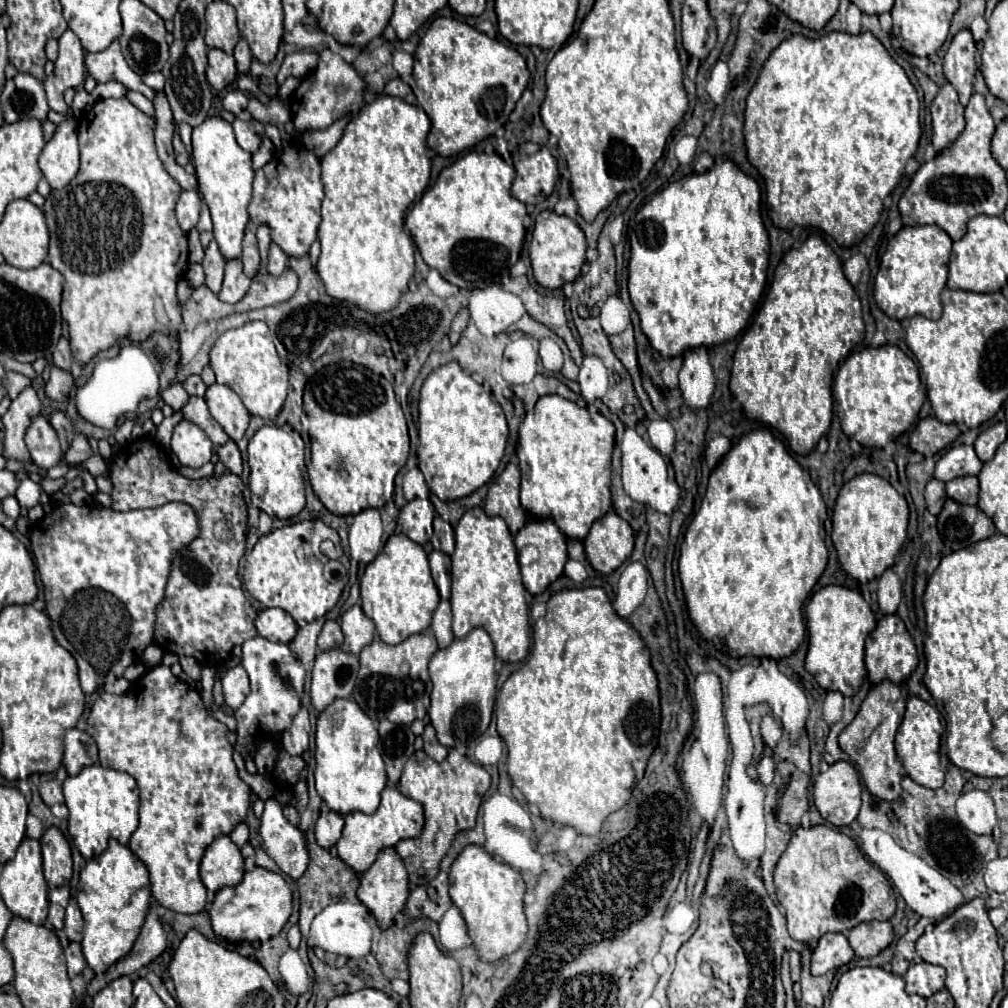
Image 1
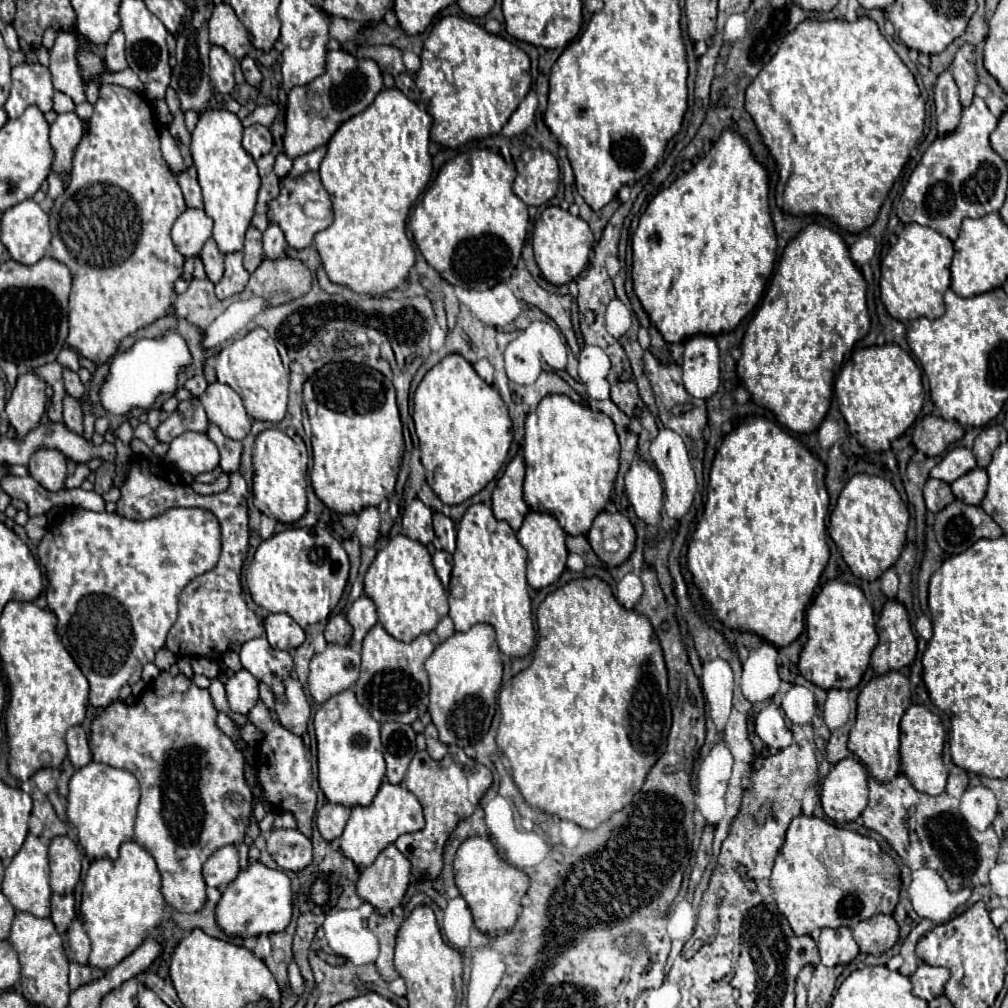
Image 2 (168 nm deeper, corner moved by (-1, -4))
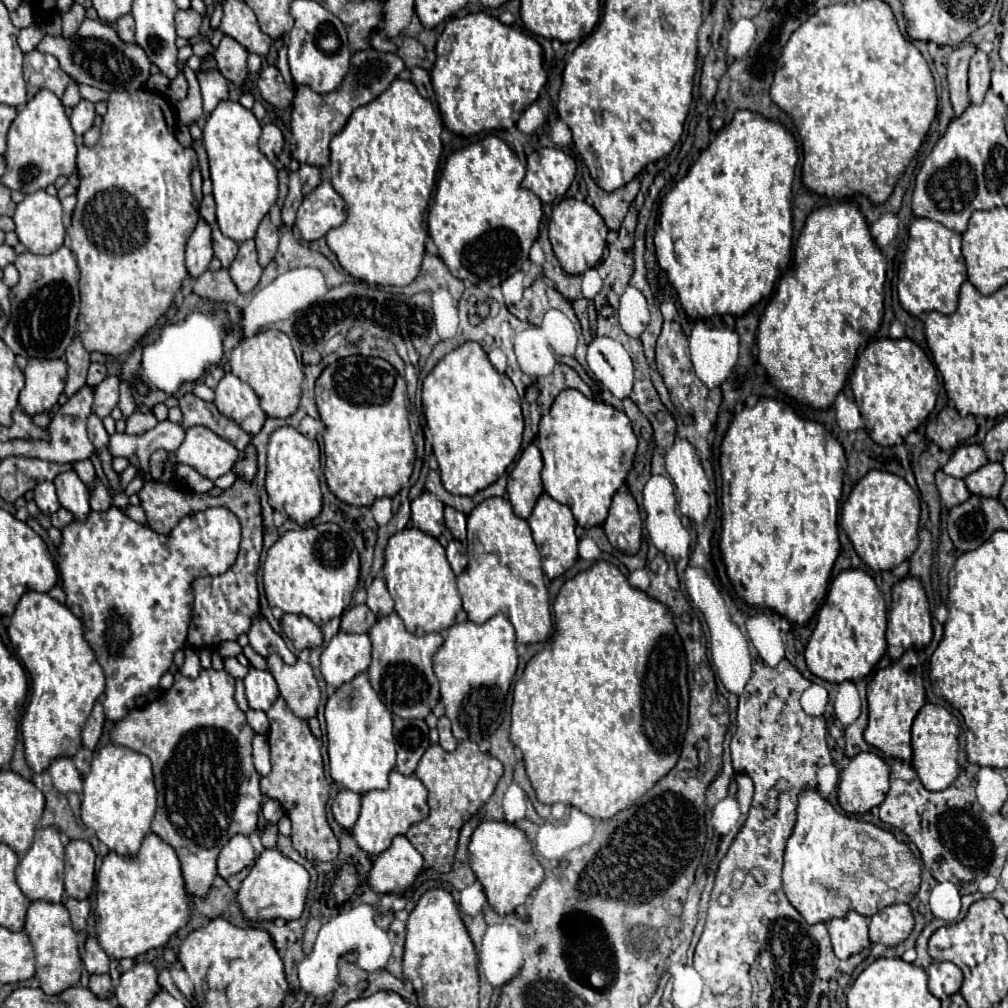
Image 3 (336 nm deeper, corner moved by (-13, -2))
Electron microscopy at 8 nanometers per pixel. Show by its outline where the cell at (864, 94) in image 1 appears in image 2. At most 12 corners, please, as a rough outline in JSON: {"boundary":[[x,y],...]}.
{"boundary":[[869,16],[803,20],[747,88],[777,206],[875,222],[925,124]]}

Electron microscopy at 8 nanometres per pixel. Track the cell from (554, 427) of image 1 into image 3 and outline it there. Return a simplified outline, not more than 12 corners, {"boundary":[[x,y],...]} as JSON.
{"boundary":[[563,390],[539,422],[545,492],[601,526],[637,436]]}

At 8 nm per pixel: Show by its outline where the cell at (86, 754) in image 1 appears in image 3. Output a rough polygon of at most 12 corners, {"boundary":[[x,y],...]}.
{"boundary":[[95,704],[83,732],[83,746],[95,750],[103,732],[103,706]]}

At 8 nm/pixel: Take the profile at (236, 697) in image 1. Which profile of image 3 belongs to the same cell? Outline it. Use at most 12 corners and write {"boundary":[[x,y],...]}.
{"boundary":[[249,668],[245,694],[253,710],[269,710],[279,696],[271,672]]}

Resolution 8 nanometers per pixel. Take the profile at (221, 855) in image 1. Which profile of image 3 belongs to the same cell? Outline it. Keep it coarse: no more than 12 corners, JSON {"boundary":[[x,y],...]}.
{"boundary":[[237,834],[221,850],[221,878],[241,872],[253,860],[249,838]]}

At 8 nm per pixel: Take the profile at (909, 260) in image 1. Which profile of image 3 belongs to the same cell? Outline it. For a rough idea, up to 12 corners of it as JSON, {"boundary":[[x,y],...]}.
{"boundary":[[915,218],[897,278],[909,314],[953,314],[961,234]]}

